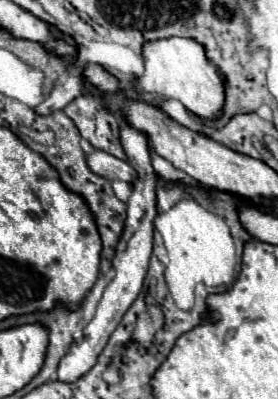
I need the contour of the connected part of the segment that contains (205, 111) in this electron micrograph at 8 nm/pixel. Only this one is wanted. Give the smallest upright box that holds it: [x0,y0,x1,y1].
[132,38,226,120]

